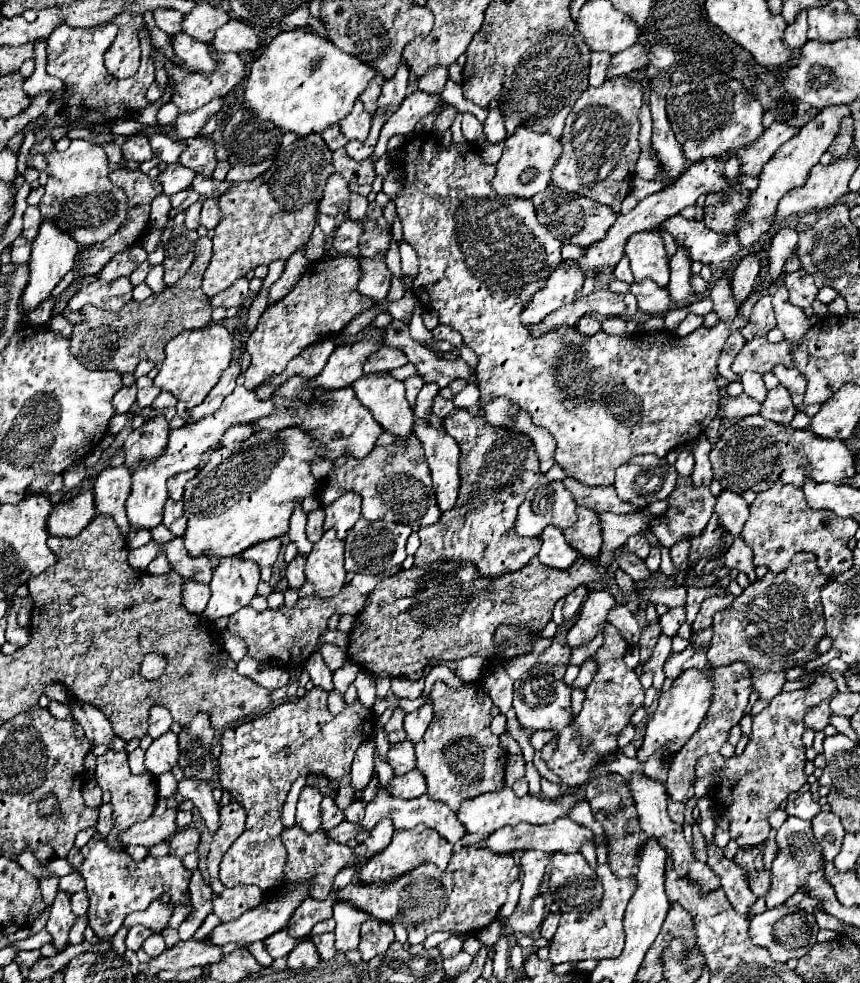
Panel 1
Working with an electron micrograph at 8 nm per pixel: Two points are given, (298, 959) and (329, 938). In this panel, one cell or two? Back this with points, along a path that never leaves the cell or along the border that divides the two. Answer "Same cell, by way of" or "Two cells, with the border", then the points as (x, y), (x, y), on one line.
Two cells, with the border (310, 937), (311, 941), (315, 942), (315, 945), (317, 946), (317, 951), (320, 953), (322, 960)

